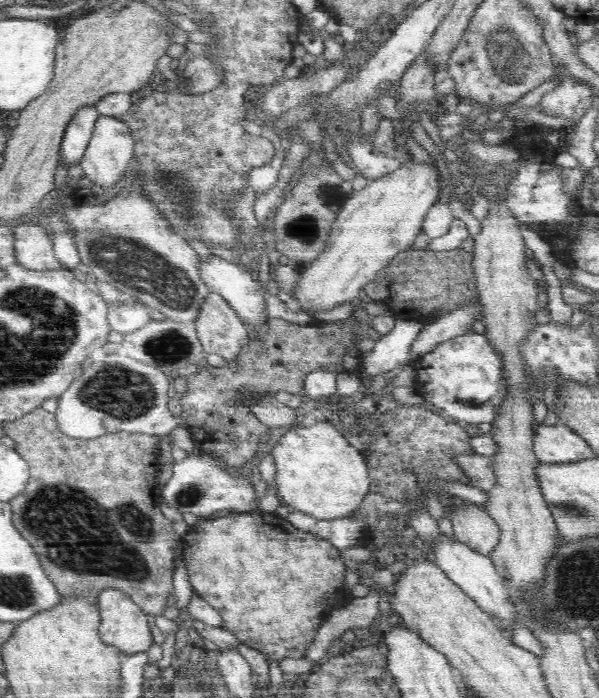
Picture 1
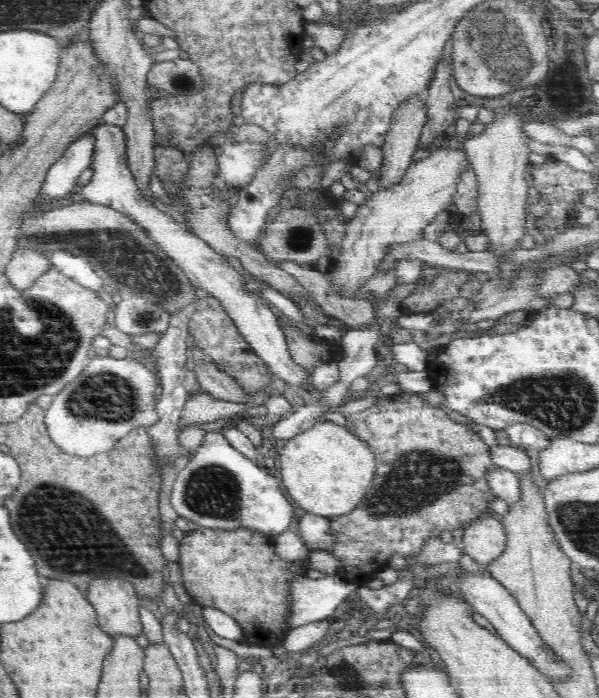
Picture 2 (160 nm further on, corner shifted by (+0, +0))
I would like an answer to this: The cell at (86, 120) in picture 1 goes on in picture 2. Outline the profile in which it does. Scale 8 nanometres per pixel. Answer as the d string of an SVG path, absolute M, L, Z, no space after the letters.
M84 132L76 142L65 150L65 156L52 165L47 172L44 194L50 198L64 198L72 194L76 178L91 166L95 148L95 138Z

